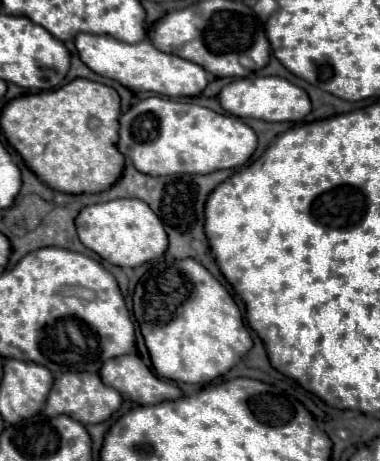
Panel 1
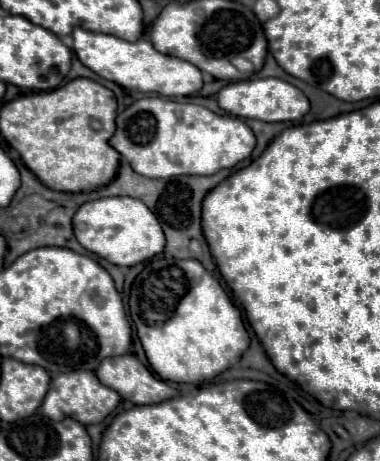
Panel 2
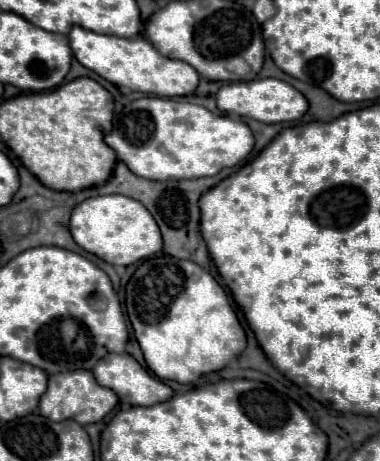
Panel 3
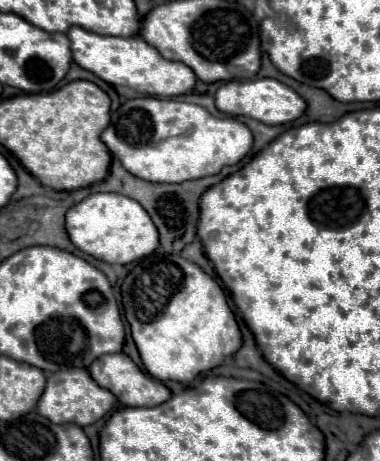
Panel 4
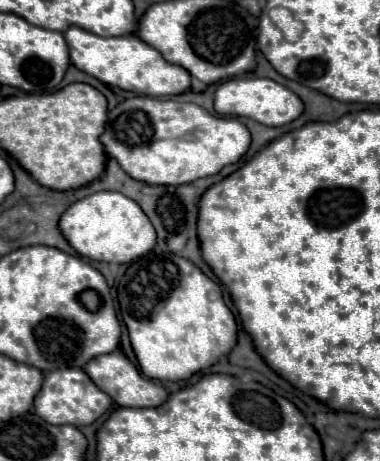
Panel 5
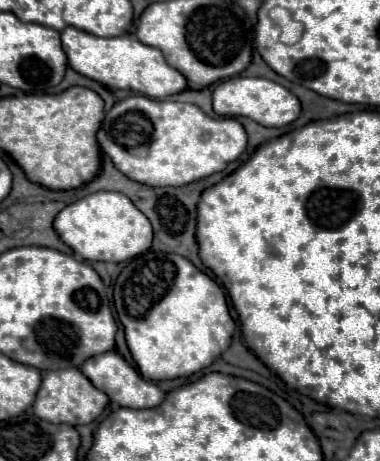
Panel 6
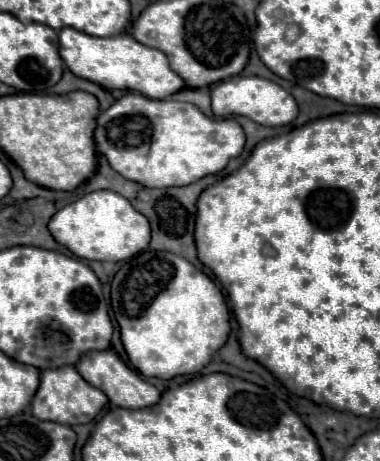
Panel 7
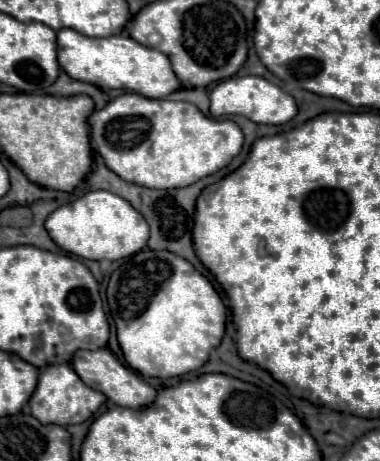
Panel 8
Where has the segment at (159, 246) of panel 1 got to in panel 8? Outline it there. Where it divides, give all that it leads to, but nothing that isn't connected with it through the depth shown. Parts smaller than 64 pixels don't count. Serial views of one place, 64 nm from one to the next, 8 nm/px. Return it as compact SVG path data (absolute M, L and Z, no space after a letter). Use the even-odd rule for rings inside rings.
M94 190L82 198L56 208L44 224L48 236L64 250L88 260L118 260L140 252L148 242L148 224L124 198Z

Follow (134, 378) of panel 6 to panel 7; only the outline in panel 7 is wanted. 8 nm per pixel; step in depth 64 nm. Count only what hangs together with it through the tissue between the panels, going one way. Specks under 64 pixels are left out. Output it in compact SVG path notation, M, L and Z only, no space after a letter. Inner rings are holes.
M104 350L104 352L90 352L90 354L80 358L76 368L78 368L80 376L84 376L84 380L88 380L88 384L92 384L94 388L100 388L110 398L110 402L114 402L116 406L122 406L122 408L148 408L148 406L154 406L160 400L160 392L152 384L142 380L138 376L138 372L128 368L116 356L116 352Z

